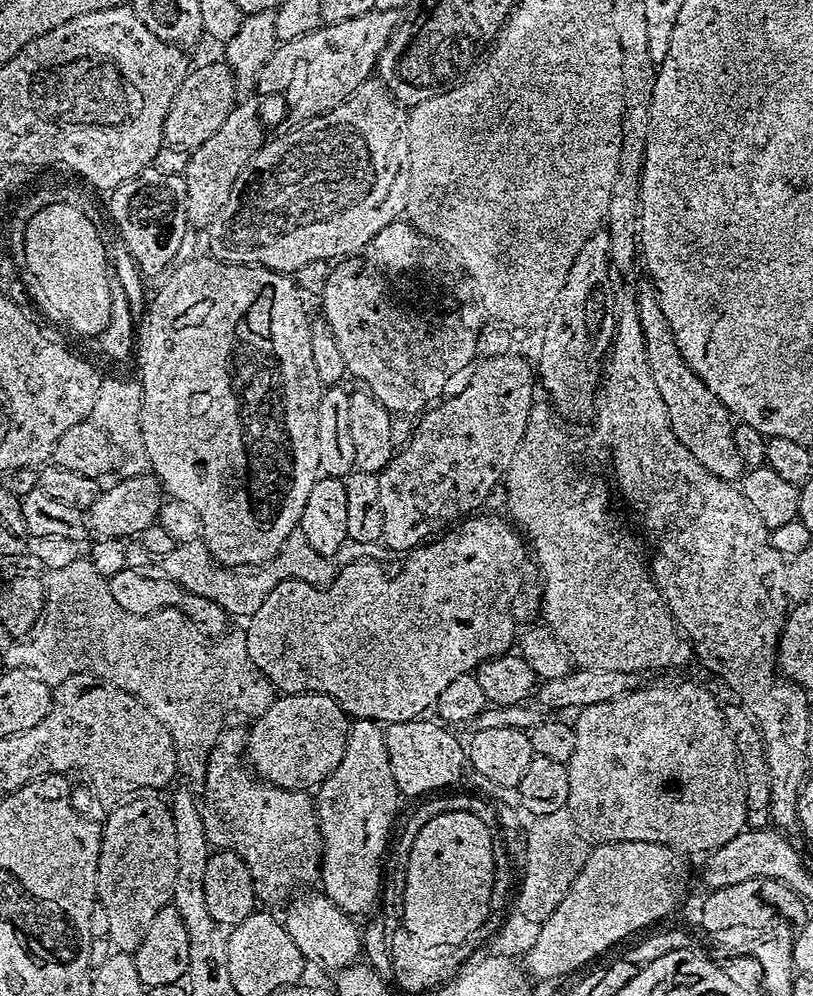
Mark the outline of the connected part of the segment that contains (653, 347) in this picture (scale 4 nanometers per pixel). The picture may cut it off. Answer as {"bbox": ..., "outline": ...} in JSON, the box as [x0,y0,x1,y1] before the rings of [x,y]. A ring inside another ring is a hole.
{"bbox":[646,340,742,481],"outline":[[[666,340],[647,341],[646,365],[660,401],[664,404],[668,425],[681,446],[710,474],[720,480],[735,481],[742,467],[740,468],[740,452],[732,441],[732,428],[728,425],[728,409],[721,406],[718,398],[710,394],[708,387],[670,349]]]}

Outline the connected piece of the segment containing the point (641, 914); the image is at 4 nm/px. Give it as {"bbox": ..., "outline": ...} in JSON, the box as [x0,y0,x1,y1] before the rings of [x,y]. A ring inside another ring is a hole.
{"bbox":[526,840,684,980],"outline":[[[647,840],[611,841],[595,845],[574,880],[553,908],[539,923],[540,930],[534,944],[526,950],[526,961],[534,975],[541,980],[555,980],[586,961],[597,957],[615,942],[627,939],[631,931],[640,931],[663,921],[676,906],[678,884],[684,868],[683,855],[672,847]]]}

